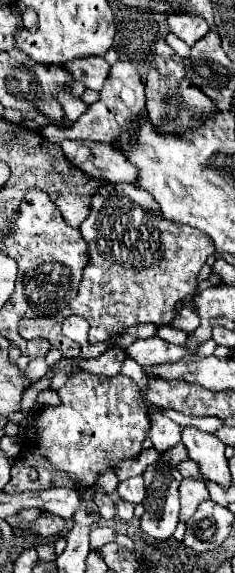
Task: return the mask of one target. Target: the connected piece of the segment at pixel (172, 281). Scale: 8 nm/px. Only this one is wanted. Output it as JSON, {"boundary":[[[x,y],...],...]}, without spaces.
{"boundary":[[[129,183],[101,185],[91,197],[91,211],[79,229],[89,247],[89,265],[83,271],[79,295],[55,317],[29,319],[19,325],[23,339],[47,339],[63,357],[81,353],[81,345],[61,335],[61,321],[67,315],[79,315],[91,323],[89,343],[107,343],[139,323],[169,325],[175,317],[175,303],[195,295],[197,275],[207,257],[215,253],[205,233],[189,227],[177,229],[165,221],[145,189]]]}

